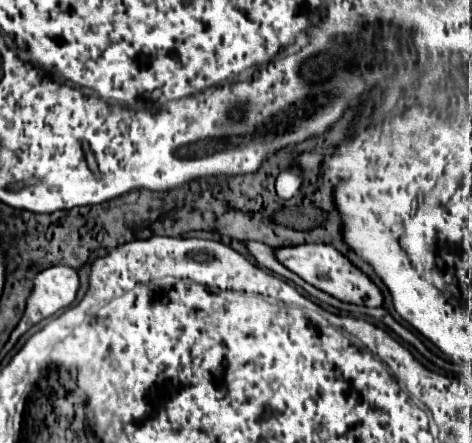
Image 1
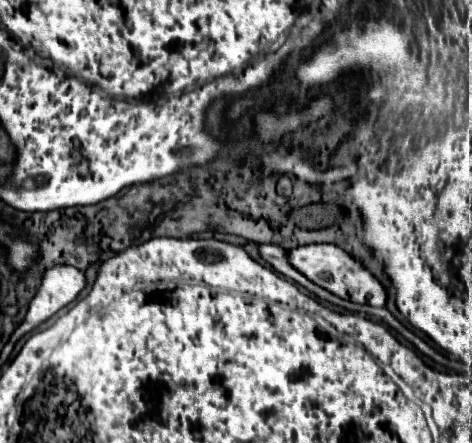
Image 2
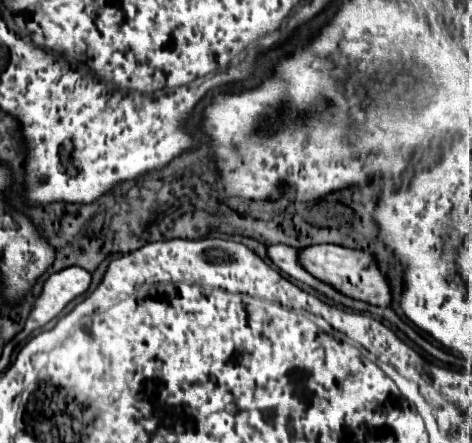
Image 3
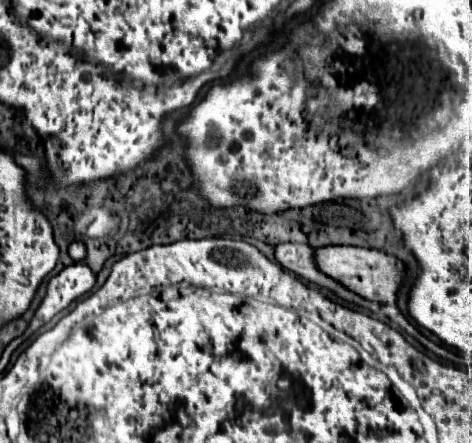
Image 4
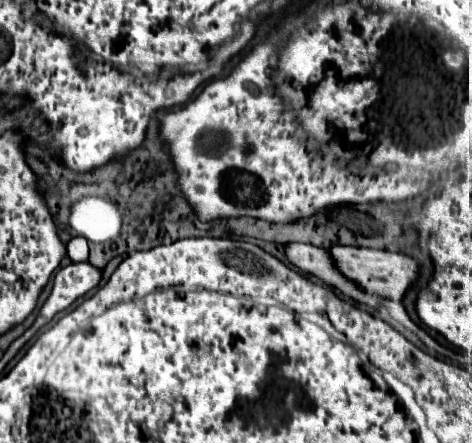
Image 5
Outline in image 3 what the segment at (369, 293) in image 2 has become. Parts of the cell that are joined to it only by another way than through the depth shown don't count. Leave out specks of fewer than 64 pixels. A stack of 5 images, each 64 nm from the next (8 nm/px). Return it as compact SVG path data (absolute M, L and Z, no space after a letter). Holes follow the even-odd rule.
M320 244L320 246L304 248L300 254L300 260L312 276L316 276L318 280L324 280L326 284L332 284L336 290L346 292L356 300L362 300L374 306L388 306L392 300L386 274L380 270L376 258L364 250L344 248L336 244Z

